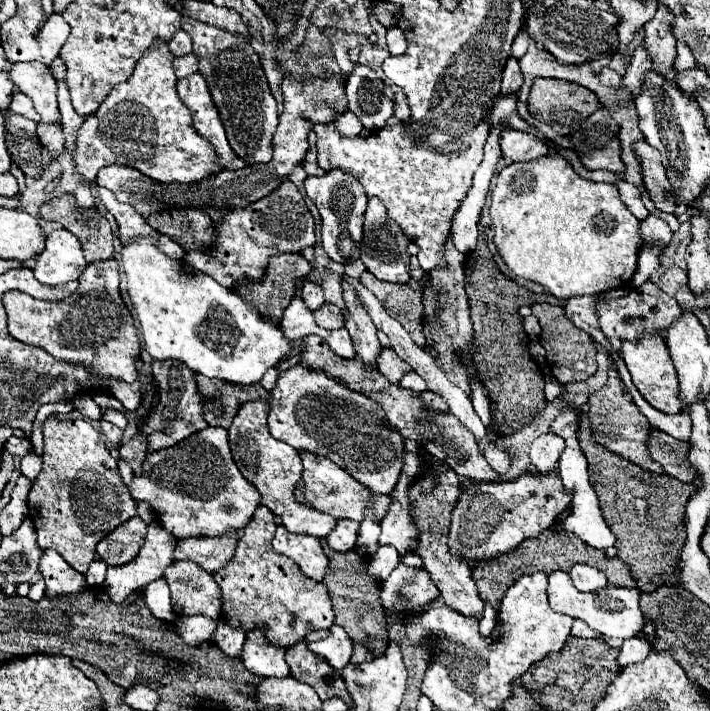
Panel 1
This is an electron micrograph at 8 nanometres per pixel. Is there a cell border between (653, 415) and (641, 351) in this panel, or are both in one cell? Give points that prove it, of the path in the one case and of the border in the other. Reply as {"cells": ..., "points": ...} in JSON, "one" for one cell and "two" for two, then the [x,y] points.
{"cells":"two","points":[[620,354],[622,361],[629,369],[633,384],[641,393],[641,396],[653,408],[657,408],[657,410],[670,415],[686,410]]}

